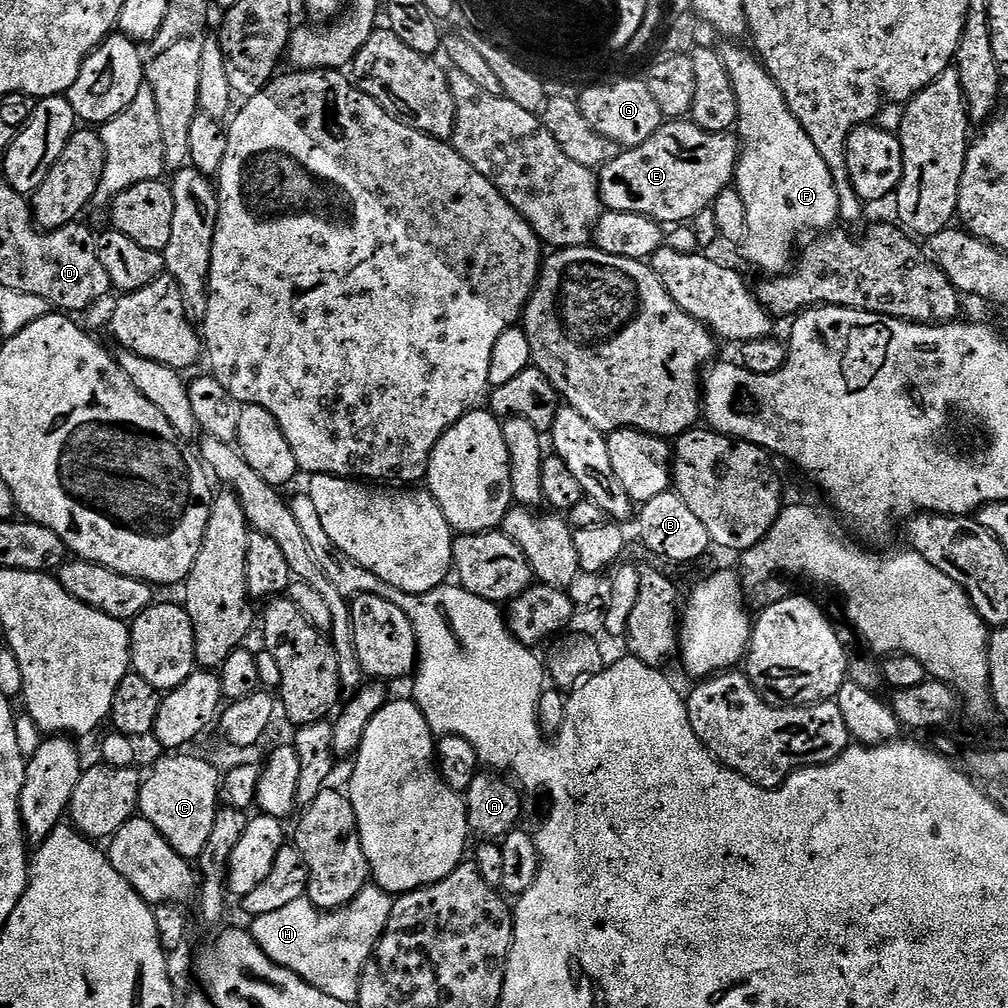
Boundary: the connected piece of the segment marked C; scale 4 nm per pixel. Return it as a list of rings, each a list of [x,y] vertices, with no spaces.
[[[168,754],[165,760],[160,760],[152,768],[152,773],[143,777],[140,786],[140,806],[138,809],[139,815],[145,820],[149,820],[151,824],[158,830],[158,834],[162,834],[162,838],[166,838],[166,842],[170,842],[170,846],[174,846],[174,850],[179,856],[184,857],[185,860],[195,861],[202,854],[202,850],[206,847],[207,840],[210,839],[210,834],[214,830],[214,818],[222,804],[222,772],[219,772],[214,765],[208,760],[203,760],[200,756],[184,756],[188,754]]]

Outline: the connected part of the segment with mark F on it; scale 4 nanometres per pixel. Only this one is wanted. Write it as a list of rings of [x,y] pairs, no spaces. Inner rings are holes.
[[[739,43],[725,45],[719,53],[738,98],[735,131],[741,146],[734,187],[746,206],[748,227],[742,251],[754,267],[775,278],[793,267],[800,232],[828,230],[835,225],[832,223],[840,220],[838,194],[826,162],[822,162],[814,142],[810,142],[806,130],[802,130],[798,118],[794,118],[768,69],[751,51],[740,48],[744,46]]]

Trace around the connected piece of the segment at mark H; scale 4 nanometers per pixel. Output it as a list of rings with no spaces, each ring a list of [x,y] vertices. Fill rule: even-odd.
[[[369,882],[349,904],[335,908],[333,912],[321,912],[305,898],[282,906],[282,910],[274,910],[274,914],[255,917],[251,921],[250,931],[258,946],[269,958],[278,962],[278,966],[298,974],[310,986],[322,990],[322,994],[330,994],[330,998],[338,998],[338,1002],[352,1006],[360,998],[360,979],[366,962],[390,922],[392,902],[393,897],[389,893],[382,891],[374,882]]]

